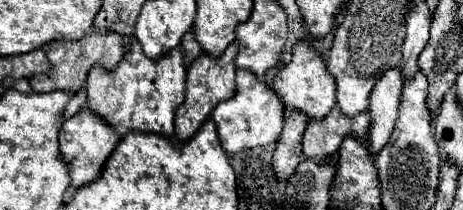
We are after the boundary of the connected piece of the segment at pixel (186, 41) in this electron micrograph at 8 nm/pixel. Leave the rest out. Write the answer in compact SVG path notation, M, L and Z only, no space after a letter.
M188 30L188 32L184 34L184 38L182 38L182 48L186 50L186 56L184 56L186 66L188 66L196 56L202 54L202 48L198 48L198 40L196 40L196 36L194 36L194 30Z

